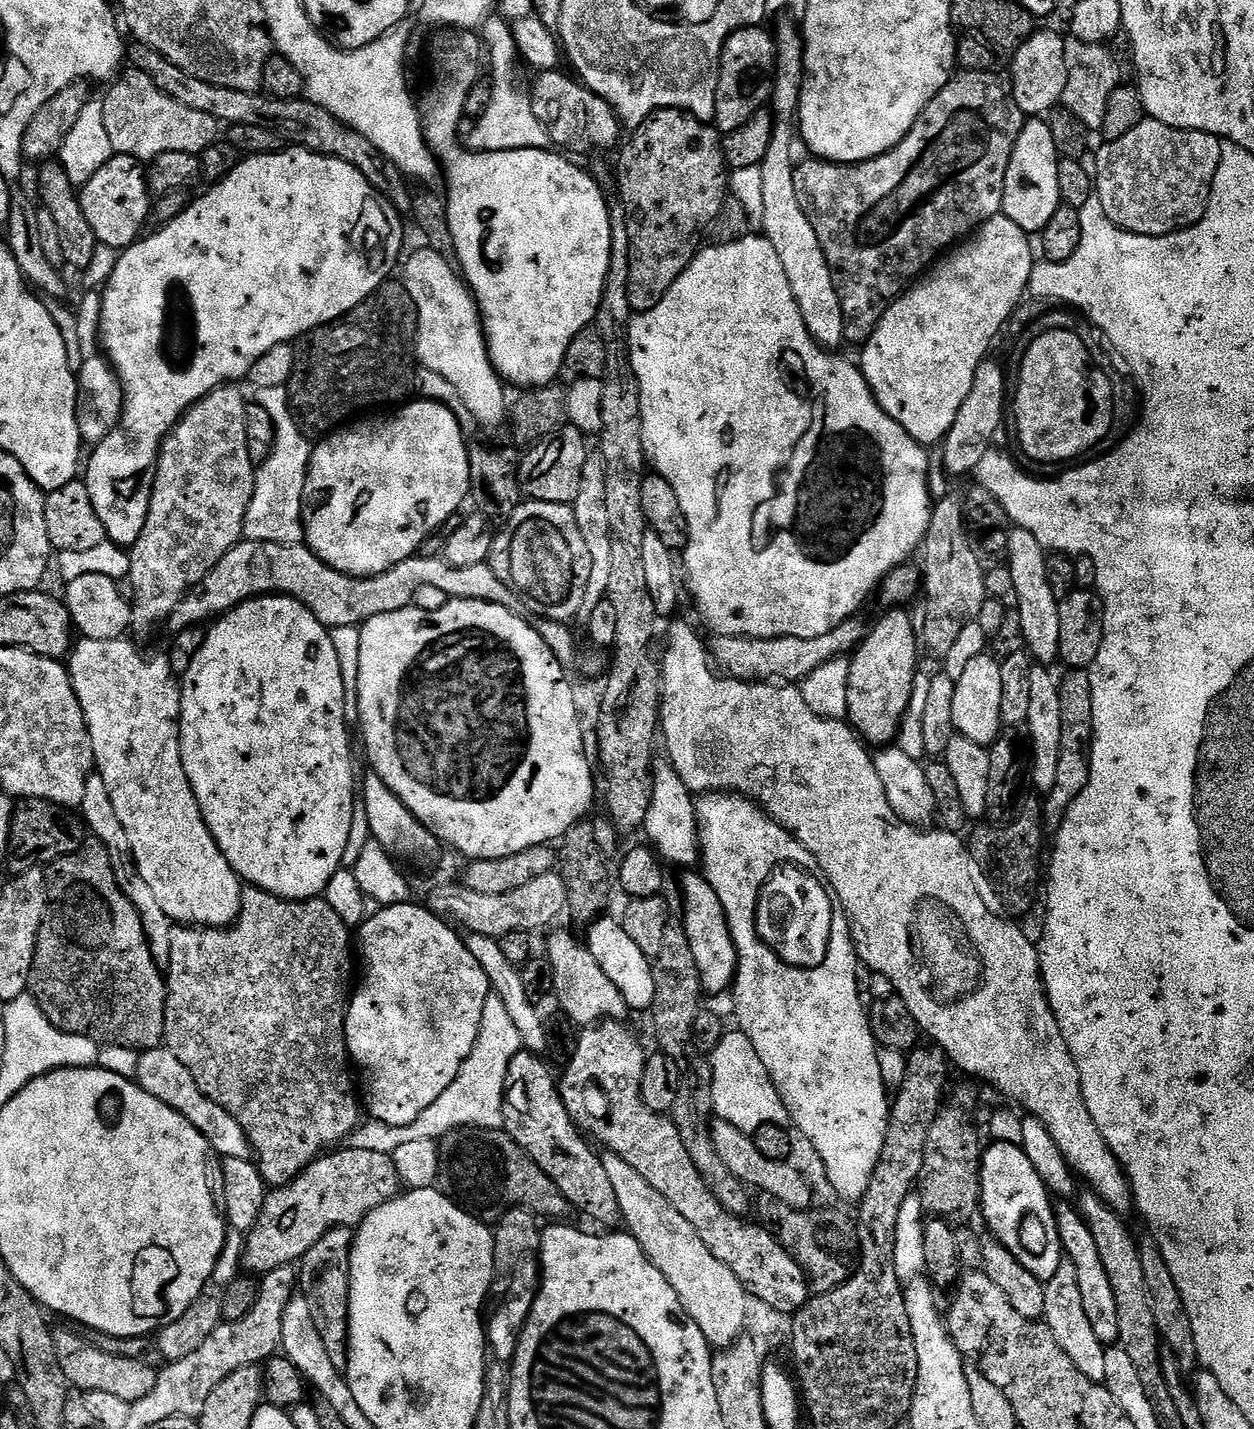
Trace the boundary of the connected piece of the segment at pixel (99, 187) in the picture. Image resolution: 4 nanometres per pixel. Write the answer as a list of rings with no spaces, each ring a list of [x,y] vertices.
[[[112,155],[110,162],[106,162],[106,166],[90,178],[90,182],[83,184],[78,195],[82,214],[86,214],[90,230],[94,230],[97,241],[103,247],[123,250],[141,239],[148,215],[152,213],[154,196],[148,186],[145,165],[137,156]]]

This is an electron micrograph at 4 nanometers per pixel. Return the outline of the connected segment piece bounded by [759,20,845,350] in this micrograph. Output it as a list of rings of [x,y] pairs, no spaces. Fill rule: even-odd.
[[[784,20],[774,28],[776,37],[776,78],[772,82],[771,111],[774,113],[770,150],[766,150],[766,158],[760,163],[762,170],[762,218],[759,223],[764,227],[762,235],[774,246],[778,259],[782,261],[782,270],[786,270],[786,278],[790,282],[790,290],[794,290],[794,298],[798,302],[798,310],[802,310],[802,322],[806,322],[806,330],[816,339],[821,348],[836,350],[839,344],[845,343],[844,319],[842,318],[842,302],[838,298],[838,290],[834,286],[834,278],[830,266],[826,262],[826,254],[822,254],[822,242],[818,242],[818,234],[814,234],[814,226],[810,226],[810,218],[802,210],[798,202],[798,194],[794,190],[794,170],[796,166],[790,162],[790,144],[798,138],[797,120],[800,110],[800,90],[804,86],[804,37],[801,29],[790,21]]]

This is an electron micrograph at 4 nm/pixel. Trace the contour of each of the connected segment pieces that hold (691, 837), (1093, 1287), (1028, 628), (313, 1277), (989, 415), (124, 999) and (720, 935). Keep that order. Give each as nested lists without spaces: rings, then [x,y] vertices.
[[[657,759],[652,765],[652,797],[650,810],[646,810],[646,822],[642,832],[653,840],[651,843],[655,851],[669,865],[677,864],[680,868],[688,868],[695,860],[697,863],[701,859],[700,821],[696,819],[696,806],[693,793],[688,791],[686,782],[678,778],[667,759]]]
[[[1068,1202],[1055,1205],[1056,1229],[1060,1235],[1063,1255],[1067,1263],[1078,1270],[1078,1291],[1082,1294],[1082,1307],[1086,1309],[1086,1319],[1098,1337],[1098,1342],[1112,1346],[1119,1341],[1118,1306],[1114,1302],[1114,1290],[1110,1287],[1110,1277],[1102,1266],[1102,1257],[1098,1254],[1098,1245],[1094,1243],[1094,1234],[1090,1234],[1090,1226],[1084,1221],[1079,1207]]]
[[[1013,527],[1008,533],[1007,552],[1006,567],[1014,576],[1015,589],[1018,590],[1015,611],[1022,618],[1022,634],[1027,651],[1037,665],[1052,666],[1052,663],[1060,660],[1060,601],[1056,599],[1054,590],[1050,590],[1046,549],[1038,542],[1038,538],[1034,538],[1034,534],[1030,534],[1030,530]]]
[[[331,1228],[329,1232],[298,1261],[298,1288],[310,1302],[310,1310],[314,1314],[314,1326],[318,1326],[318,1335],[326,1345],[326,1351],[330,1353],[330,1362],[340,1372],[348,1370],[348,1319],[350,1318],[350,1258],[352,1257],[352,1242],[354,1232],[351,1228]]]
[[[992,358],[985,359],[974,374],[974,386],[970,386],[970,394],[966,394],[966,402],[962,402],[962,410],[958,410],[958,418],[954,418],[954,426],[950,426],[947,436],[942,441],[944,448],[944,468],[952,476],[964,476],[975,473],[978,462],[993,451],[992,439],[1004,420],[1004,403],[1010,400],[1010,380],[1004,377],[1004,368],[995,364]]]
[[[95,838],[85,839],[84,844],[74,854],[59,856],[53,864],[47,865],[46,875],[48,878],[48,909],[44,912],[44,921],[36,939],[32,973],[28,976],[30,995],[38,1002],[38,1006],[44,1011],[49,1022],[66,1034],[90,1038],[95,1044],[106,1048],[122,1046],[123,1048],[147,1050],[161,1047],[164,1044],[164,1019],[166,1018],[166,998],[168,997],[166,976],[161,965],[157,964],[156,959],[152,956],[142,926],[142,918],[138,914],[134,902],[130,902],[130,898],[126,898],[126,894],[122,894],[122,890],[118,886],[118,878],[114,878],[114,870],[110,866],[110,854],[106,850],[106,846]]]
[[[702,874],[688,876],[684,880],[682,923],[698,966],[703,991],[712,996],[719,992],[727,993],[736,979],[738,950],[730,932],[726,910],[722,908],[718,894],[714,894],[714,886],[710,886],[710,882]]]

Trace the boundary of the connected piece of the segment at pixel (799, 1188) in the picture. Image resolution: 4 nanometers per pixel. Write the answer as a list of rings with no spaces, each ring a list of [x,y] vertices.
[[[719,1118],[713,1119],[712,1137],[714,1148],[718,1150],[718,1158],[722,1158],[730,1174],[734,1174],[734,1178],[741,1180],[749,1189],[757,1188],[757,1193],[770,1196],[791,1208],[808,1210],[813,1207],[812,1188],[808,1185],[807,1178],[795,1168],[795,1163],[766,1158],[766,1154],[761,1154],[758,1146],[754,1146],[749,1133],[738,1130],[738,1126],[730,1126],[730,1122]]]

